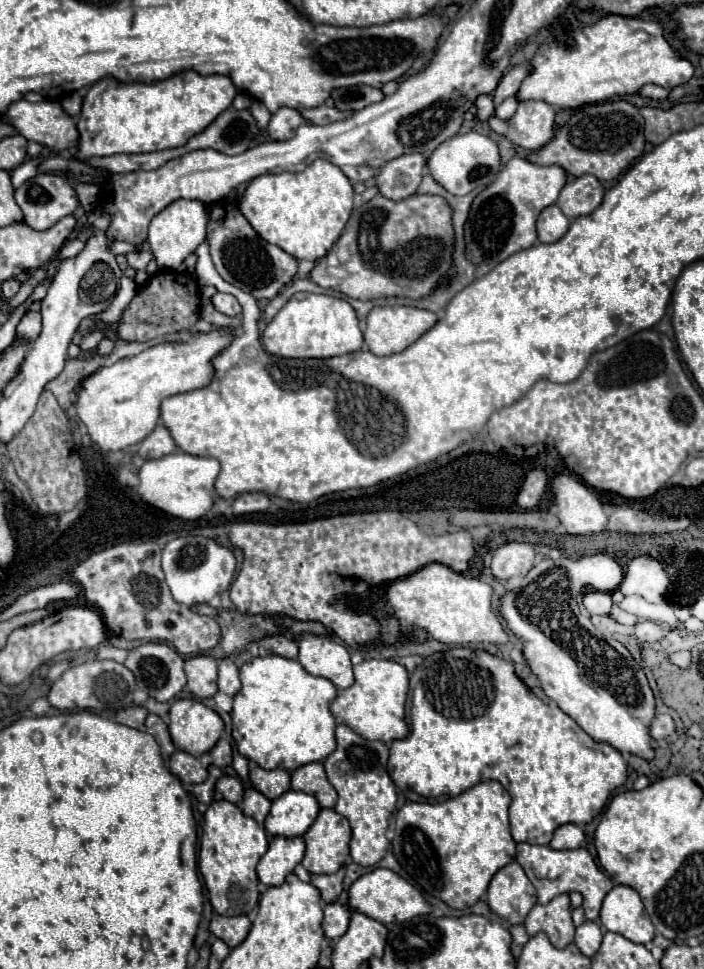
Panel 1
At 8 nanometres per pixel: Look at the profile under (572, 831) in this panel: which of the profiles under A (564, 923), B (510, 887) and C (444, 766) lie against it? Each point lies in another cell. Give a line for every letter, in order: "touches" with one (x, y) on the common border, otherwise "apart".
A: apart
B: apart
C: touches (562, 825)

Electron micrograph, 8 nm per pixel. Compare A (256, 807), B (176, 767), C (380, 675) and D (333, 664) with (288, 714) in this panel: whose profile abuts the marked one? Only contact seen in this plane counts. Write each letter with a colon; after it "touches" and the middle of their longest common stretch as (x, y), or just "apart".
A: apart
B: apart
C: touches (331, 711)
D: touches (317, 675)

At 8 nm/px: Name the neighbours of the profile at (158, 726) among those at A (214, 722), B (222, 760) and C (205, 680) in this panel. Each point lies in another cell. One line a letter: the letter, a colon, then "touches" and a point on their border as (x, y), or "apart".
A: touches (170, 735)
B: apart
C: apart

